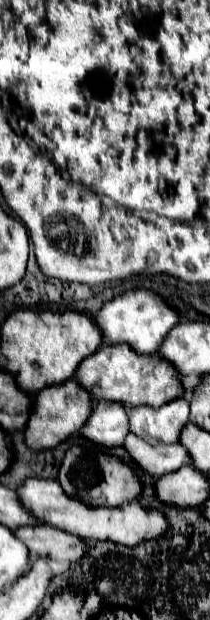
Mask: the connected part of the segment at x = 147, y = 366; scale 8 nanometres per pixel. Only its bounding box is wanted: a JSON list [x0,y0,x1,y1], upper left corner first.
[74,344,186,408]

